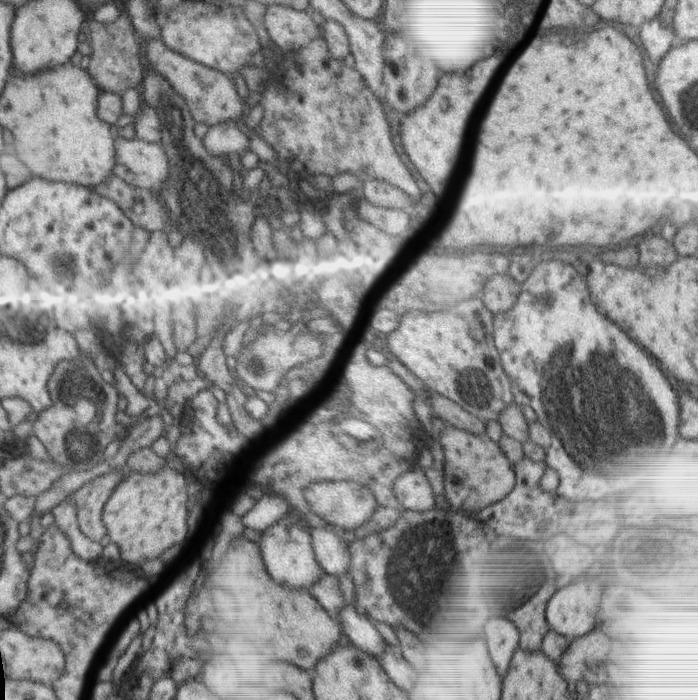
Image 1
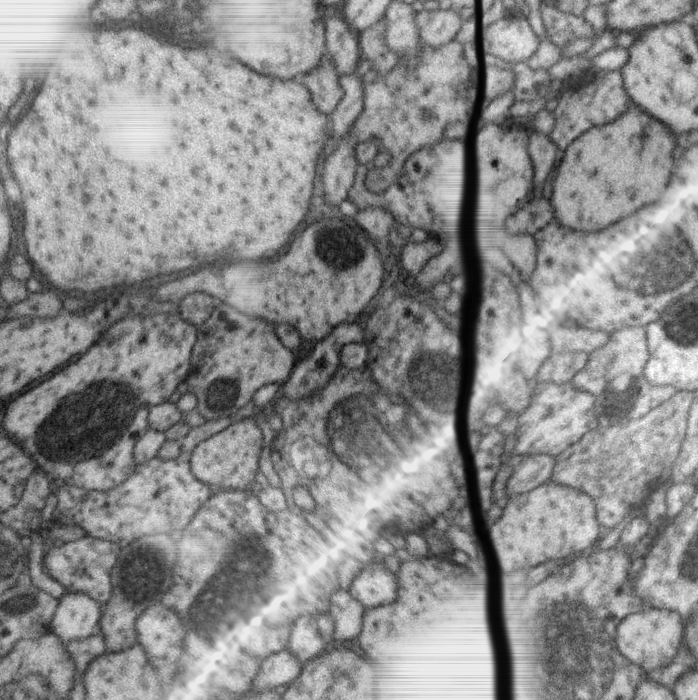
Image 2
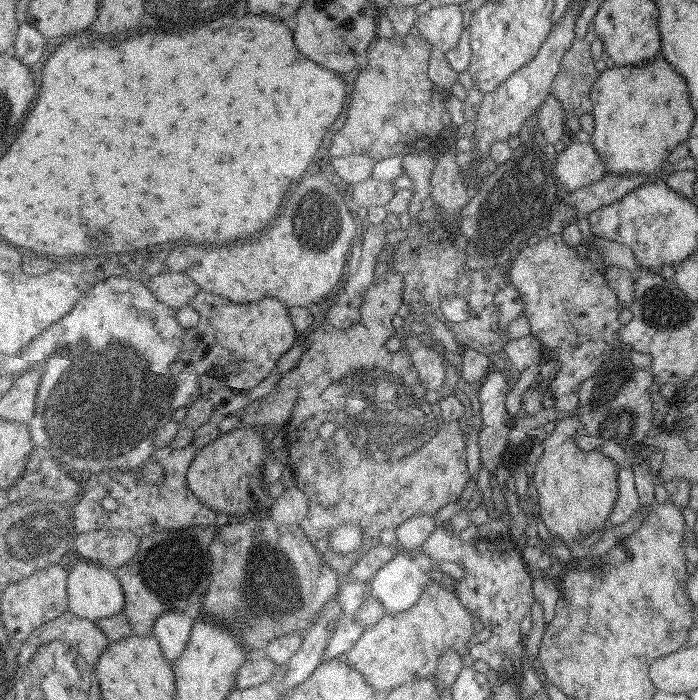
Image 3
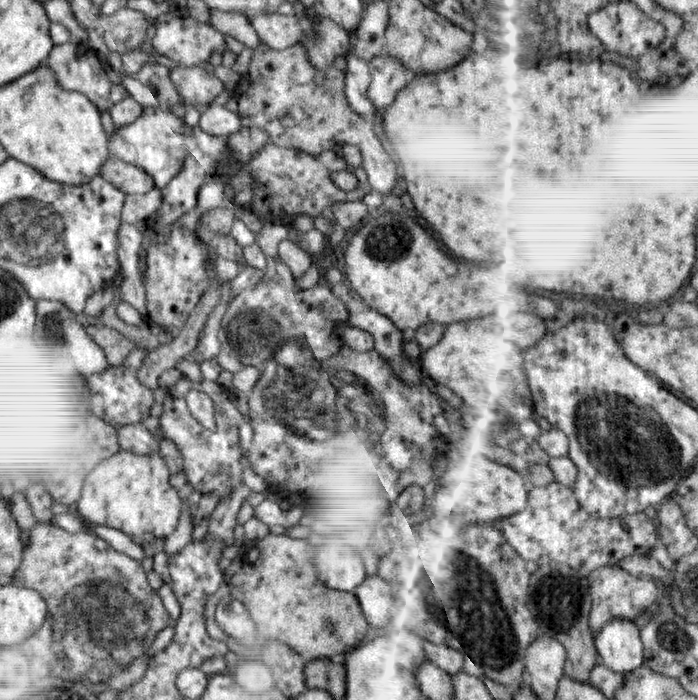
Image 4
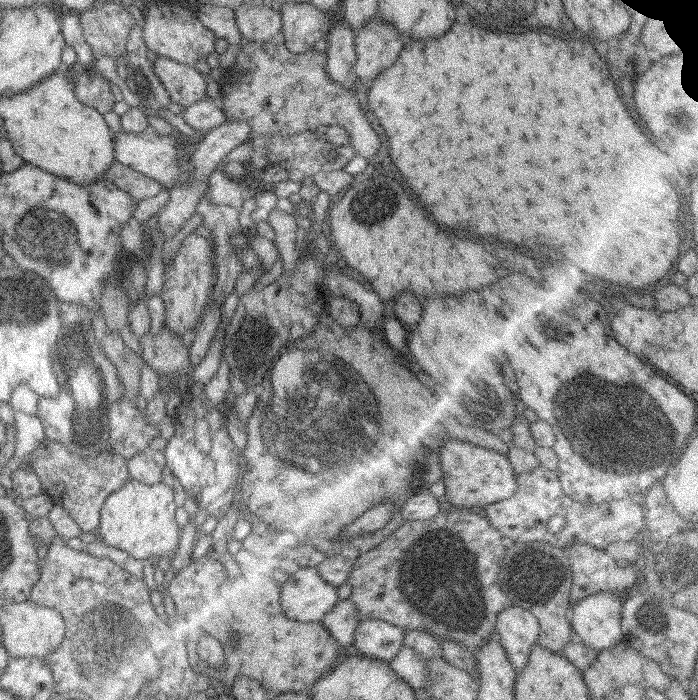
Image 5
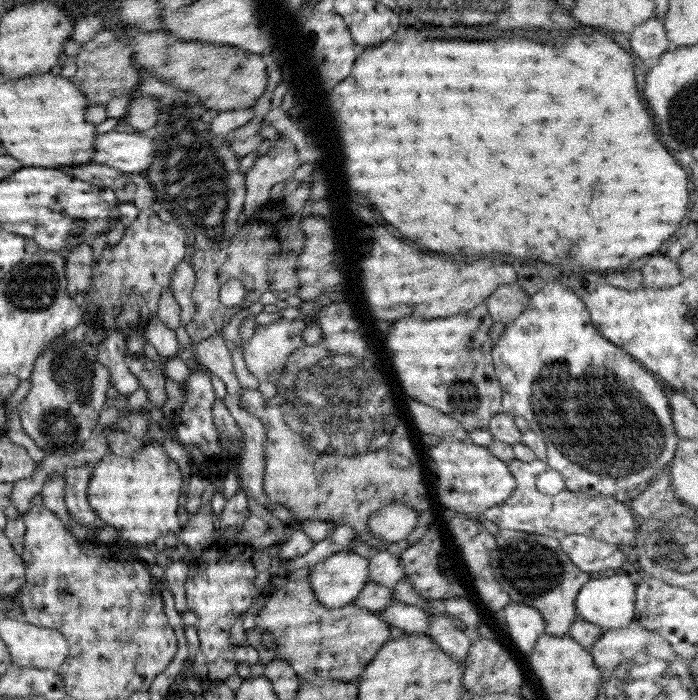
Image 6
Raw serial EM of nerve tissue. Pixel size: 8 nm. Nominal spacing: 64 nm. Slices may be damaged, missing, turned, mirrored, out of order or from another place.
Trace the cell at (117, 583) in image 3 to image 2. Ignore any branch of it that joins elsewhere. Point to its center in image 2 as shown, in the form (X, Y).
(78, 618)

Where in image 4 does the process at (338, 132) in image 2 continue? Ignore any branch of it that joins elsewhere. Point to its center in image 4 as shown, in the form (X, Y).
(357, 79)

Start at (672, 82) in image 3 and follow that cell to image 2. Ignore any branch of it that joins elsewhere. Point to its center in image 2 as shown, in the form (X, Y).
(610, 171)

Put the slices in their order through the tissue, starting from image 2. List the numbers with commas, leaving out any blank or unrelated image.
2, 4, 5, 1, 6, 3

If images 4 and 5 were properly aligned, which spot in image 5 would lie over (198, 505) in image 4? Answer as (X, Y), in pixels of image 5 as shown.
(196, 536)

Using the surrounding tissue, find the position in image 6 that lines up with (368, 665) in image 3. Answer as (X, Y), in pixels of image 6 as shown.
(366, 647)

